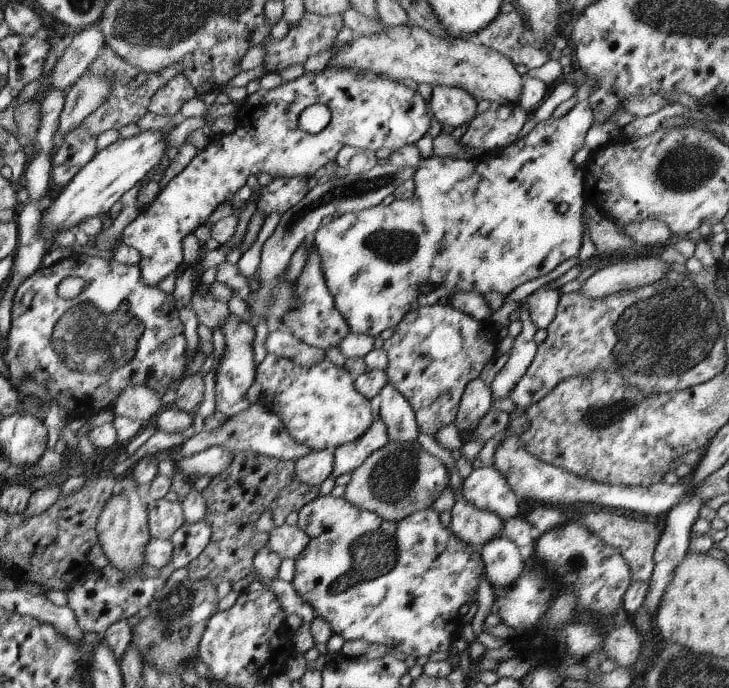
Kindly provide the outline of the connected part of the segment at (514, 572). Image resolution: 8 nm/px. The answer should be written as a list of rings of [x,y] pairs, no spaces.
[[[499,534],[479,548],[484,576],[491,588],[511,585],[523,571],[524,562],[512,541]]]

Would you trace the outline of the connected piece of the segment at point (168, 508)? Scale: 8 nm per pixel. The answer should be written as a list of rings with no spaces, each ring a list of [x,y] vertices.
[[[158,499],[146,508],[150,537],[169,539],[171,534],[184,522],[183,505]]]

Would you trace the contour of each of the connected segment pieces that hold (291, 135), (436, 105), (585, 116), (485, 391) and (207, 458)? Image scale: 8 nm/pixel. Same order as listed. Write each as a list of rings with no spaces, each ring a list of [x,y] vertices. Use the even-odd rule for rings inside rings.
[[[325,66],[321,71],[302,74],[299,78],[281,83],[272,90],[259,88],[250,96],[245,96],[237,108],[234,130],[227,135],[215,136],[201,151],[197,151],[191,162],[159,190],[158,196],[147,209],[141,210],[138,216],[123,228],[119,242],[139,252],[140,262],[137,266],[142,282],[146,286],[157,287],[166,276],[172,272],[179,273],[182,268],[180,241],[193,233],[217,205],[233,198],[235,192],[244,185],[247,176],[266,172],[271,177],[310,178],[318,168],[333,161],[339,148],[344,145],[375,153],[381,148],[395,151],[405,145],[414,144],[426,135],[430,124],[425,107],[425,102],[418,92],[411,91],[401,83],[375,77],[366,71],[349,71],[336,67]],[[316,103],[329,110],[330,122],[321,132],[308,134],[299,129],[298,117],[305,108]]]
[[[447,86],[433,87],[429,100],[433,117],[443,127],[453,129],[469,123],[476,116],[476,104],[467,92]]]
[[[583,100],[561,118],[553,118],[539,122],[527,136],[523,136],[517,142],[509,144],[499,152],[490,153],[484,158],[469,160],[457,160],[447,157],[432,156],[428,160],[422,159],[414,170],[412,176],[414,183],[414,194],[406,200],[393,200],[391,204],[381,204],[369,209],[349,212],[331,220],[329,224],[317,229],[311,240],[313,247],[320,257],[320,266],[323,279],[327,286],[335,309],[343,316],[348,330],[351,333],[360,333],[375,339],[380,332],[395,327],[400,319],[412,309],[418,308],[420,304],[433,305],[441,302],[447,304],[446,300],[455,291],[470,291],[483,296],[488,292],[497,292],[503,297],[509,295],[519,285],[543,276],[551,272],[562,262],[573,258],[581,247],[582,210],[584,206],[584,183],[582,170],[571,163],[572,155],[584,145],[584,137],[587,130],[592,126],[594,118],[587,100]],[[420,284],[431,284],[432,290],[427,292],[422,299],[418,295]]]
[[[479,378],[471,380],[467,386],[465,386],[458,405],[457,413],[454,417],[454,426],[459,432],[462,444],[469,441],[466,440],[466,433],[472,430],[471,426],[475,425],[491,408],[492,395],[490,389]]]
[[[213,446],[193,454],[191,457],[183,457],[175,465],[187,480],[193,481],[205,474],[213,478],[227,468],[231,463],[232,456],[233,452]]]

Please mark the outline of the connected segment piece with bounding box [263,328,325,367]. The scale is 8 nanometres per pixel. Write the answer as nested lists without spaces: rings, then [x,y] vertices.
[[[281,328],[268,333],[263,345],[268,354],[288,359],[293,365],[301,367],[312,366],[325,358],[323,350],[300,342]]]

